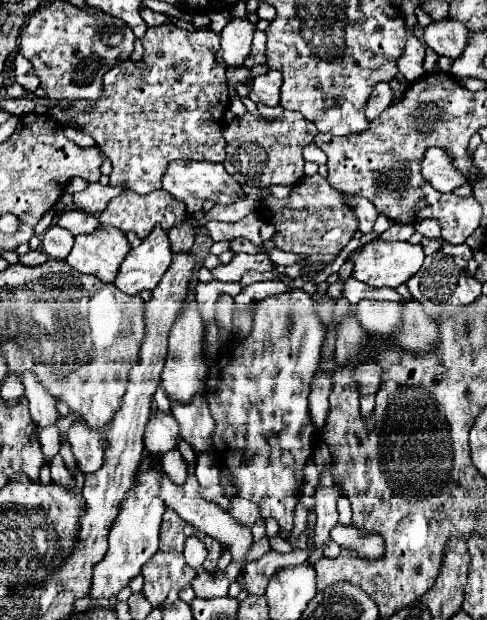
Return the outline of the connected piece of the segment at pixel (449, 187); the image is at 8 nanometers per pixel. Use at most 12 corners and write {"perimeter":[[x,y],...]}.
{"perimeter":[[446,151],[424,153],[422,177],[440,193],[450,193],[466,177],[450,165]]}

